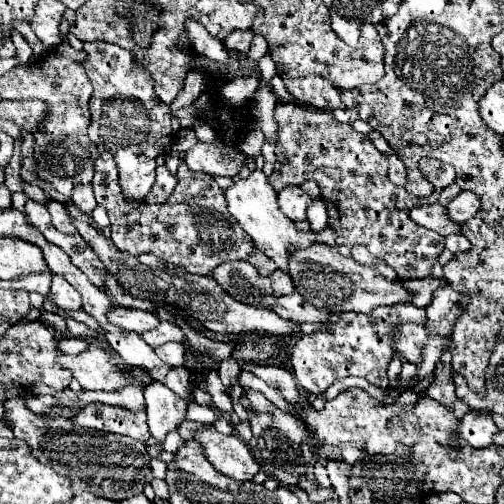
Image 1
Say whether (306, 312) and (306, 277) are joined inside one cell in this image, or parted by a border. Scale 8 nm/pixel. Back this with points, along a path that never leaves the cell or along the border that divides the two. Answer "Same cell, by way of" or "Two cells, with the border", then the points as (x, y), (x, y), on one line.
Two cells, with the border (294, 292), (299, 292), (309, 303), (312, 303), (316, 308), (328, 309), (331, 312)

